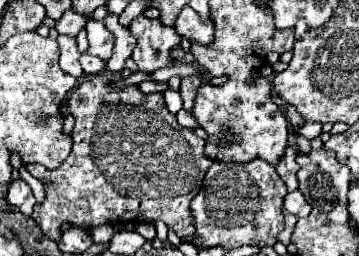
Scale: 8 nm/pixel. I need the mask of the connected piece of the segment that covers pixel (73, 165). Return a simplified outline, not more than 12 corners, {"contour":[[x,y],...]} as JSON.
{"contour":[[72,89],[46,237],[164,221],[194,235],[212,161],[160,93]]}

